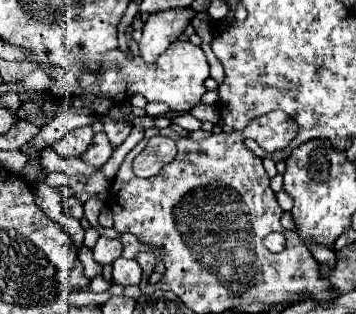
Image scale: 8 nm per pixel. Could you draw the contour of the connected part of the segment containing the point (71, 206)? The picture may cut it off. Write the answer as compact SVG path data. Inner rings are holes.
M71 194L69 198L63 200L63 212L73 216L73 218L77 218L77 220L81 220L83 218L83 204Z

